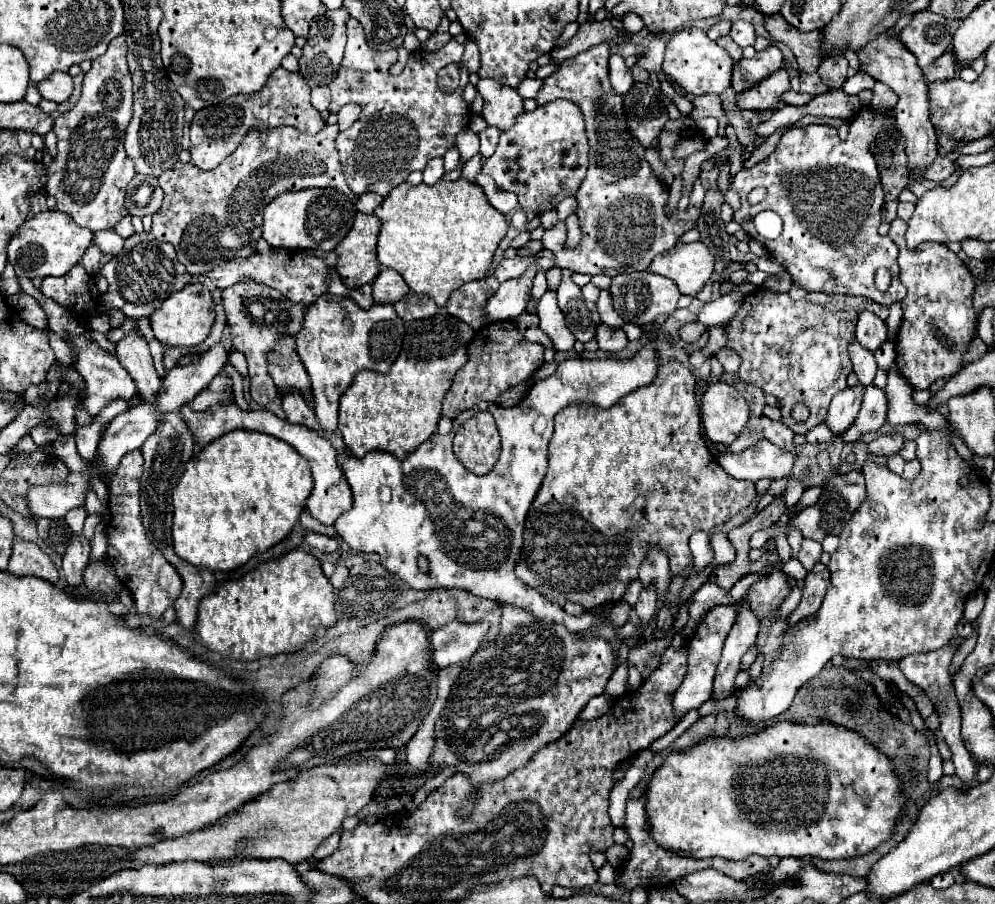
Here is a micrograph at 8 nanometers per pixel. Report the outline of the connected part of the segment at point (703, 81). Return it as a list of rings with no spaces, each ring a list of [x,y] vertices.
[[[686,28],[682,32],[676,32],[668,40],[664,62],[662,62],[662,72],[690,94],[698,94],[698,96],[722,94],[730,86],[732,64],[734,60],[728,56],[728,52],[720,48],[716,42],[712,42],[706,36],[706,32],[702,32],[700,28]]]

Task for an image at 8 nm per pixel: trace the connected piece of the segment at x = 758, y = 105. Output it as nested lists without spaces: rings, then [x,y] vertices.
[[[782,68],[776,74],[770,74],[764,82],[760,82],[760,86],[740,94],[738,106],[748,110],[768,110],[774,108],[782,100],[782,94],[788,90],[790,90],[790,74],[786,68]]]

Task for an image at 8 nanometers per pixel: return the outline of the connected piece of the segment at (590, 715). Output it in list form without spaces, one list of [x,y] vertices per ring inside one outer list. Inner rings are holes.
[[[606,693],[592,698],[578,716],[578,720],[592,720],[607,714],[611,709],[611,699]]]

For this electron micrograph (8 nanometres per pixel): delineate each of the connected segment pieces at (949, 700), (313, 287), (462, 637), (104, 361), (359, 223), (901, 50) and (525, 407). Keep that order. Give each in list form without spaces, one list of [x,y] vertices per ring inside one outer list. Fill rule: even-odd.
[[[946,644],[944,648],[936,650],[936,652],[926,652],[926,654],[912,654],[908,658],[902,658],[898,662],[898,668],[902,670],[902,674],[916,686],[920,686],[928,698],[932,700],[934,708],[936,708],[936,714],[940,716],[940,732],[942,732],[942,738],[946,740],[950,752],[952,752],[952,762],[956,766],[956,774],[964,780],[964,788],[968,788],[972,784],[972,778],[976,774],[976,766],[972,762],[972,756],[970,752],[966,750],[966,744],[962,740],[962,734],[960,734],[960,706],[958,706],[958,698],[954,694],[954,686],[952,686],[952,676],[950,676],[950,662],[952,662],[952,656],[956,652],[956,646],[954,644]]]
[[[270,250],[270,252],[264,252],[264,254],[256,252],[244,262],[220,264],[214,270],[210,270],[206,276],[218,288],[228,288],[242,278],[258,280],[258,282],[264,282],[266,286],[280,290],[284,296],[292,298],[294,302],[302,302],[302,304],[308,306],[308,304],[316,302],[318,296],[326,294],[326,286],[328,286],[326,270],[328,270],[328,266],[320,258],[306,254],[306,250],[304,252],[302,250],[278,250],[278,252]]]
[[[450,622],[440,630],[434,630],[430,636],[432,644],[432,664],[434,668],[446,668],[450,664],[466,662],[482,642],[488,632],[488,624],[462,624]]]
[[[76,336],[76,338],[68,338],[68,340],[74,344],[74,348],[78,352],[78,358],[76,358],[74,368],[82,374],[82,378],[86,380],[86,388],[88,388],[88,396],[82,402],[82,406],[92,416],[98,416],[98,412],[102,410],[102,406],[106,406],[108,402],[112,402],[116,398],[122,398],[122,400],[128,402],[136,394],[136,382],[132,380],[132,376],[128,374],[128,370],[124,370],[120,366],[120,362],[118,362],[116,356],[108,354],[98,344],[88,344],[84,336]]]
[[[358,212],[354,216],[354,226],[336,246],[336,270],[348,288],[372,284],[382,270],[376,258],[376,238],[380,224],[382,222],[378,216],[366,216]]]
[[[882,32],[876,40],[868,42],[868,46],[858,50],[860,58],[860,70],[870,74],[874,80],[884,82],[894,92],[898,92],[900,100],[894,106],[896,108],[896,124],[902,136],[906,138],[906,158],[908,158],[908,188],[916,182],[922,182],[924,170],[938,158],[938,146],[936,146],[936,130],[930,126],[928,118],[928,92],[926,92],[926,80],[922,74],[922,68],[918,66],[914,54],[900,42],[898,34]]]
[[[652,344],[644,346],[630,360],[564,360],[552,376],[538,380],[516,406],[502,408],[498,404],[482,402],[464,410],[452,420],[452,430],[446,436],[432,434],[428,442],[420,444],[418,450],[404,460],[398,460],[388,452],[346,458],[340,466],[352,488],[354,506],[334,522],[336,534],[356,552],[378,554],[380,564],[390,574],[402,578],[410,588],[464,588],[480,598],[512,604],[536,618],[562,624],[570,632],[604,626],[608,620],[602,614],[584,612],[580,618],[570,616],[514,576],[520,534],[524,530],[528,506],[548,468],[548,442],[552,438],[556,412],[576,402],[608,408],[624,394],[652,382],[656,370],[656,352]],[[478,412],[490,412],[494,416],[501,438],[500,458],[484,476],[466,470],[452,450],[454,432],[460,430],[464,420]],[[420,554],[430,560],[430,570],[426,574],[420,572],[416,562]]]

